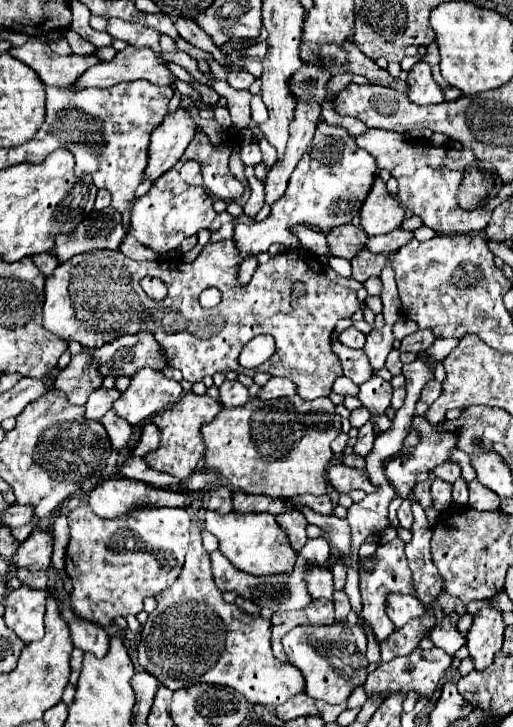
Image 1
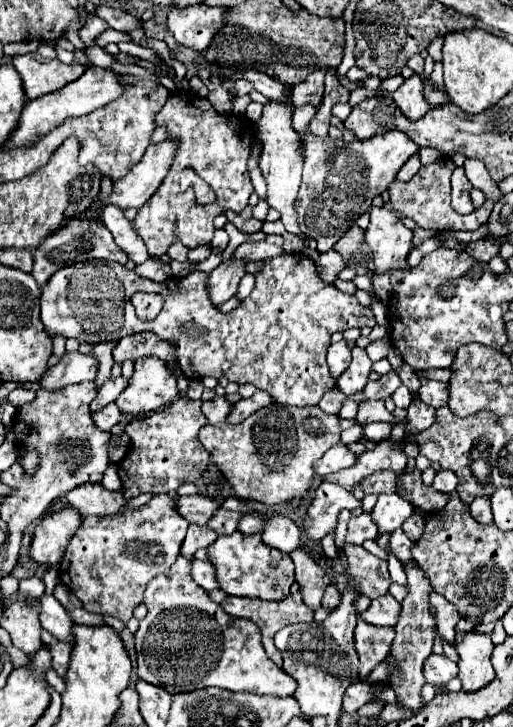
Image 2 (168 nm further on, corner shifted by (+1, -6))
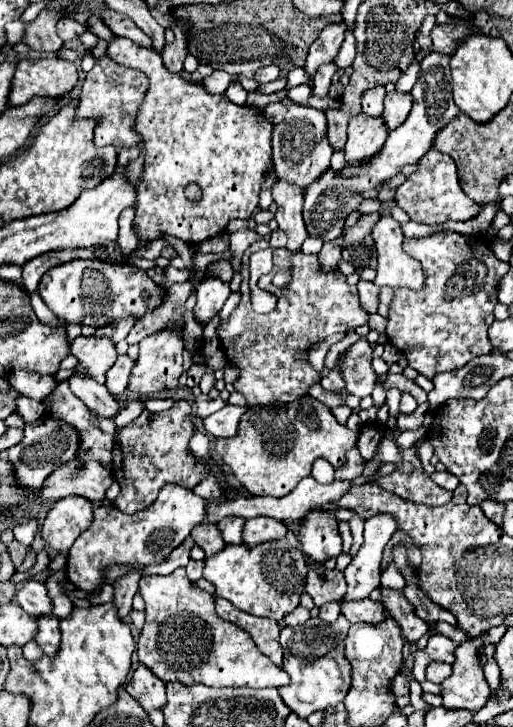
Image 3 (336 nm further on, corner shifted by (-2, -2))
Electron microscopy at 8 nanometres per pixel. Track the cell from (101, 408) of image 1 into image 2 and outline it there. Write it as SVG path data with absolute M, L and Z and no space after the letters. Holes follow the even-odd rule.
M124 376L110 378L108 382L104 382L104 384L98 388L98 394L96 394L96 398L92 400L92 404L90 404L90 410L94 412L94 410L104 408L106 404L114 402L114 400L118 398L118 394L126 388L126 384L128 384L128 380L126 380Z

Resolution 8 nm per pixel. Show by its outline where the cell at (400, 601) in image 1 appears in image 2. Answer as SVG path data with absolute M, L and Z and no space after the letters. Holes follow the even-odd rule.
M388 594L372 600L370 608L360 612L360 618L374 626L396 626L398 614L400 614L400 604L394 600L392 594Z

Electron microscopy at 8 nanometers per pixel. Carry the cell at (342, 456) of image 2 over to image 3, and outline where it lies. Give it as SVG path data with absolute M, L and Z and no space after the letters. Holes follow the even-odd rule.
M317 460L317 462L313 464L313 472L311 472L311 476L315 476L317 482L321 482L321 484L333 482L333 480L335 480L333 474L335 474L335 468L333 468L327 460Z

